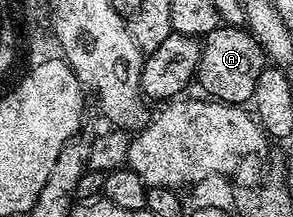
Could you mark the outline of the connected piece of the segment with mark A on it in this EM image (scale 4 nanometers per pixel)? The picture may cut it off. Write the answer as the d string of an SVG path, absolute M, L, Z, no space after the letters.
M221 25L203 37L202 45L195 78L202 92L220 103L243 105L250 101L253 89L257 89L257 77L269 63L255 36L239 25Z

